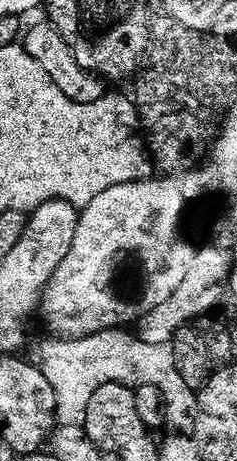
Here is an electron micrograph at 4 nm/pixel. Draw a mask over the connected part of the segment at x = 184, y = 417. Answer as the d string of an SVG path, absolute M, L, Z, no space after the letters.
M125 327L104 329L87 337L63 337L49 339L41 353L39 367L55 391L57 421L62 425L76 425L84 418L91 392L91 383L119 381L144 383L159 387L167 403L165 416L168 428L173 431L189 431L193 428L193 416L197 413L197 395L179 375L175 367L172 344L147 343L136 332L128 333Z

